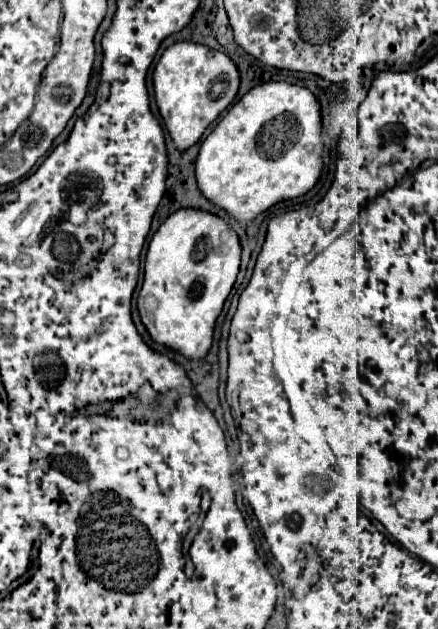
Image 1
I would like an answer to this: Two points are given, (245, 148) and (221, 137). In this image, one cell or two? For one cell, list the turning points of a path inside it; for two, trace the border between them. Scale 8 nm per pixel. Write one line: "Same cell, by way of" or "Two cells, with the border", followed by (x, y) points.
Same cell, by way of (230, 145)

